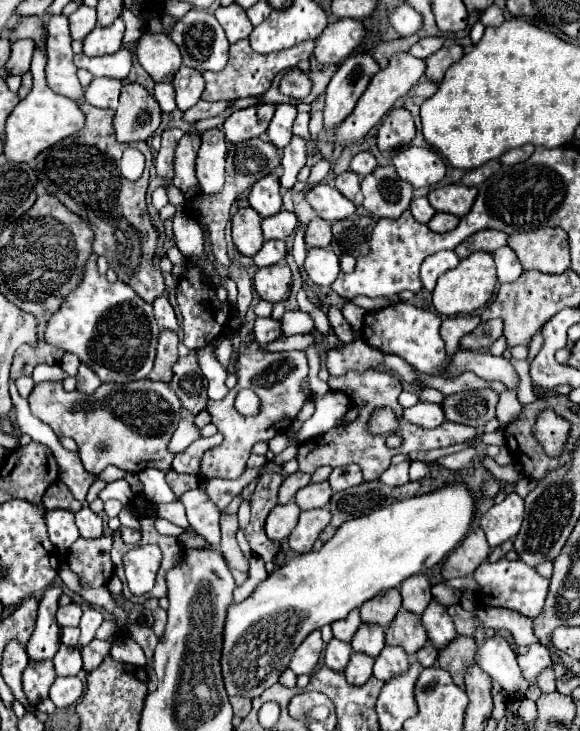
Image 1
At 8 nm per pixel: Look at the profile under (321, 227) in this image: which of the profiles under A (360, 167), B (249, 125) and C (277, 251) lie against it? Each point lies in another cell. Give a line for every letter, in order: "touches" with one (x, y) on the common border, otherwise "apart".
A: apart
B: apart
C: apart

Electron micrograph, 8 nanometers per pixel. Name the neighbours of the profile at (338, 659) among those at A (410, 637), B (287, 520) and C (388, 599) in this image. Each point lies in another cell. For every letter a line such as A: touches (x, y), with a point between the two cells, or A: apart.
A: apart
B: apart
C: apart

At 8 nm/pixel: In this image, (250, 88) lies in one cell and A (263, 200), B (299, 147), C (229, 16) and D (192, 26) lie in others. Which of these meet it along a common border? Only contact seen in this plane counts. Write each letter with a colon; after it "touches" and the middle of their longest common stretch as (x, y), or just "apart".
A: apart
B: apart
C: touches (239, 40)
D: touches (223, 66)

